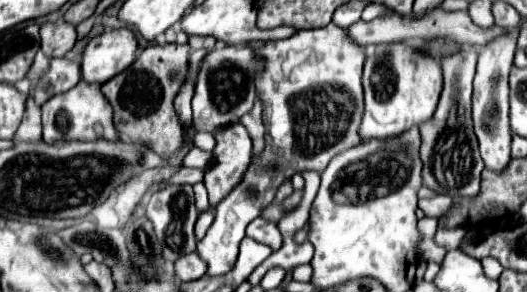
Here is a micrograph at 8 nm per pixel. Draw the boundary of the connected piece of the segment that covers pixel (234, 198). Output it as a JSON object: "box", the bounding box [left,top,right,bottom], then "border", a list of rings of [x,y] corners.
{"box":[197,22,365,276],"border":[[[331,22],[325,28],[299,30],[291,38],[265,42],[265,46],[257,48],[255,54],[263,60],[263,70],[255,76],[255,84],[257,84],[257,96],[263,106],[267,146],[261,156],[253,158],[239,186],[235,186],[235,190],[217,206],[215,222],[207,230],[205,238],[197,242],[197,254],[207,264],[205,274],[209,276],[227,274],[235,266],[239,242],[245,236],[247,224],[253,218],[261,216],[263,208],[275,200],[275,190],[285,178],[291,178],[295,172],[303,172],[303,170],[323,172],[335,154],[347,148],[353,148],[355,144],[361,142],[359,126],[365,112],[361,72],[363,72],[363,62],[365,62],[365,48],[351,40],[347,28],[341,28]]]}

